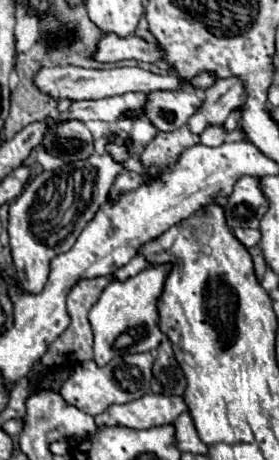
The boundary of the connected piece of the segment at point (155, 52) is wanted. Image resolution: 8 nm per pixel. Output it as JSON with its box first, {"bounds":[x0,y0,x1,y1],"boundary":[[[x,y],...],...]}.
{"bounds":[93,33,163,63],"boundary":[[[107,33],[101,37],[97,51],[93,53],[93,59],[101,61],[101,63],[115,63],[121,59],[153,63],[161,57],[163,57],[163,53],[159,51],[159,47],[143,41],[141,37],[131,35],[127,39],[119,39],[117,35],[107,35]]]}

